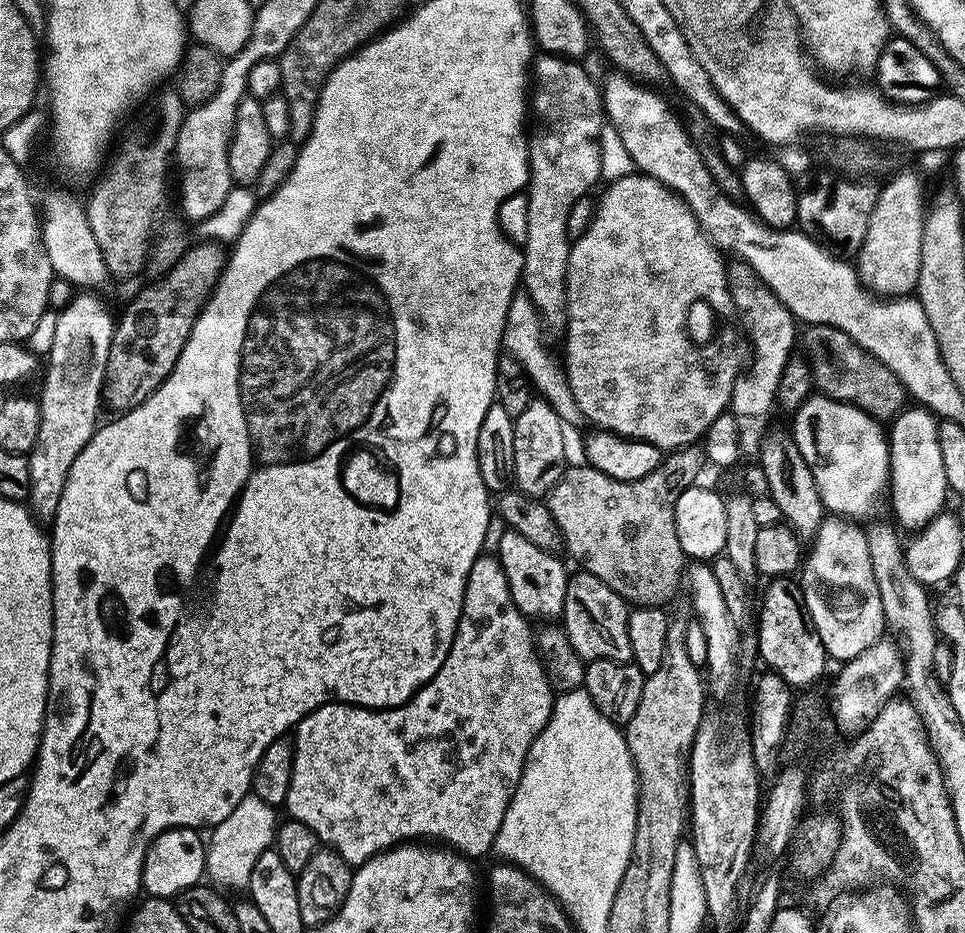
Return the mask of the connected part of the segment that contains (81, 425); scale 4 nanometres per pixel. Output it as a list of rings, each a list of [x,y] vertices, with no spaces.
[[[84,292],[65,305],[58,315],[54,348],[48,357],[50,366],[39,397],[42,426],[35,449],[28,456],[31,474],[28,504],[37,521],[46,526],[55,523],[70,470],[100,426],[98,418],[100,408],[104,406],[106,388],[105,368],[115,336],[116,320],[98,297]]]

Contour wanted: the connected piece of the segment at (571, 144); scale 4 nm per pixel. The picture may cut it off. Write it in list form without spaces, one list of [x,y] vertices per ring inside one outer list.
[[[541,55],[534,64],[534,87],[530,92],[530,112],[534,117],[534,127],[530,132],[530,143],[528,145],[528,153],[530,154],[530,166],[532,167],[532,175],[526,189],[526,197],[528,196],[528,225],[524,228],[524,244],[522,243],[522,251],[524,254],[524,278],[522,281],[523,289],[526,295],[536,304],[540,317],[544,319],[545,325],[549,329],[552,328],[556,332],[563,333],[568,327],[568,263],[570,262],[570,254],[572,253],[572,245],[574,241],[570,238],[568,227],[570,226],[570,210],[574,210],[574,205],[578,203],[584,196],[589,195],[593,190],[592,187],[602,180],[602,150],[600,149],[600,135],[606,127],[606,111],[604,109],[604,97],[602,88],[599,83],[592,81],[592,76],[583,68],[584,64],[572,59],[565,59],[557,55]]]

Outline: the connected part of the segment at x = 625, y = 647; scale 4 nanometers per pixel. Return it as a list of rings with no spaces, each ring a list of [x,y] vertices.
[[[580,570],[569,579],[566,590],[566,606],[562,617],[564,633],[570,638],[574,650],[586,662],[593,660],[609,660],[610,662],[633,663],[630,646],[630,611],[629,601],[625,600],[602,578],[594,578],[594,574]]]

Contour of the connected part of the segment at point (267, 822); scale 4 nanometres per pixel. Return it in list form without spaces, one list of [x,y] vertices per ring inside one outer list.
[[[253,794],[226,818],[217,828],[211,829],[210,839],[207,841],[208,867],[207,875],[212,876],[211,883],[224,888],[247,889],[250,878],[254,874],[254,866],[258,866],[258,858],[266,854],[275,845],[277,838],[278,821],[276,822],[277,809],[262,801]]]

